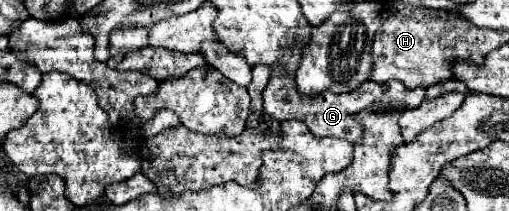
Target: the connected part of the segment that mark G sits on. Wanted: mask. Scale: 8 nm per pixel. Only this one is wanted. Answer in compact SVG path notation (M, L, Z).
M279 63L271 71L271 79L263 91L265 113L277 121L285 121L285 119L303 121L315 137L341 137L341 139L355 143L361 137L361 125L355 121L353 115L359 113L361 109L369 107L371 103L387 103L387 105L403 103L407 109L411 109L411 107L417 107L425 99L425 89L411 89L409 91L401 81L387 81L387 83L365 81L363 85L359 85L359 89L353 89L353 91L341 93L341 95L335 95L331 91L323 91L317 97L315 95L313 97L301 95L297 91L295 79L289 77L283 69L285 67Z

